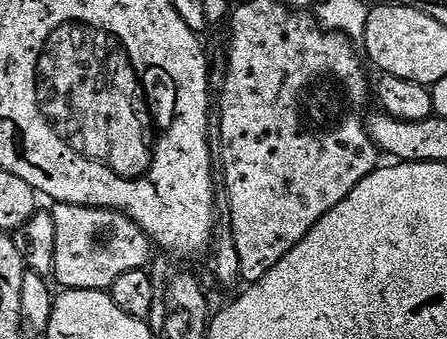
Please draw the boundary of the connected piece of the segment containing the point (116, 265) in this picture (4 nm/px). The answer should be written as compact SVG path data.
M97 206L51 207L54 216L54 278L70 290L107 291L126 272L145 269L150 240L132 218Z

